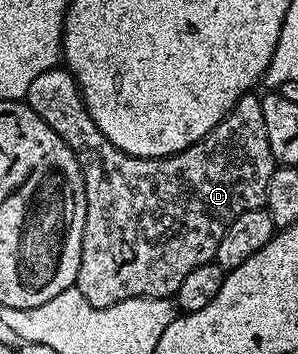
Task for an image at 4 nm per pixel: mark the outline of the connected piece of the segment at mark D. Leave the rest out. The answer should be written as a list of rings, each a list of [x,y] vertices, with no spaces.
[[[56,66],[45,70],[45,74],[37,74],[37,78],[33,78],[33,82],[29,82],[25,103],[54,130],[61,138],[61,142],[65,142],[65,146],[69,146],[69,150],[73,150],[73,154],[81,166],[85,198],[87,199],[87,217],[85,218],[83,245],[81,246],[81,266],[75,279],[75,287],[81,290],[81,294],[95,308],[113,306],[117,302],[125,302],[129,298],[137,298],[138,296],[174,297],[181,282],[185,282],[185,277],[191,271],[197,270],[197,266],[205,266],[214,261],[217,246],[221,242],[221,238],[225,238],[225,230],[229,230],[229,226],[233,226],[233,218],[245,214],[245,210],[257,210],[266,205],[269,178],[275,173],[277,165],[269,150],[269,134],[265,130],[265,110],[263,109],[263,101],[258,95],[256,97],[255,94],[242,96],[229,110],[229,114],[225,114],[225,118],[221,122],[217,122],[217,126],[213,126],[213,130],[209,130],[209,134],[205,134],[205,138],[201,138],[193,146],[189,146],[172,156],[149,158],[148,160],[140,156],[125,154],[117,146],[113,146],[113,142],[109,142],[109,138],[105,138],[105,134],[101,134],[101,130],[97,130],[97,122],[93,122],[93,118],[85,106],[79,84],[75,81],[75,75],[68,72],[66,67]]]

